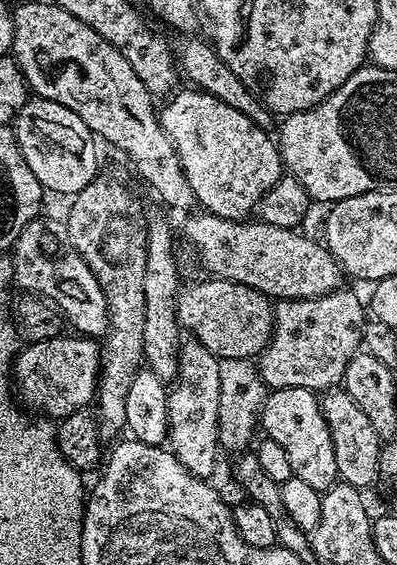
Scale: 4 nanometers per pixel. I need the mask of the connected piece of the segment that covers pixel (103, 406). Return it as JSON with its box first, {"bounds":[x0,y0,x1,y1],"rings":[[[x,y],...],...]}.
{"bounds":[63,176,147,434],"rings":[[[98,176],[87,188],[72,195],[69,215],[63,221],[75,244],[75,252],[91,268],[109,309],[109,332],[103,338],[101,376],[97,379],[95,395],[96,417],[109,434],[125,430],[127,391],[135,372],[142,369],[143,320],[145,297],[143,276],[147,276],[147,213],[141,202],[117,178]]]}

